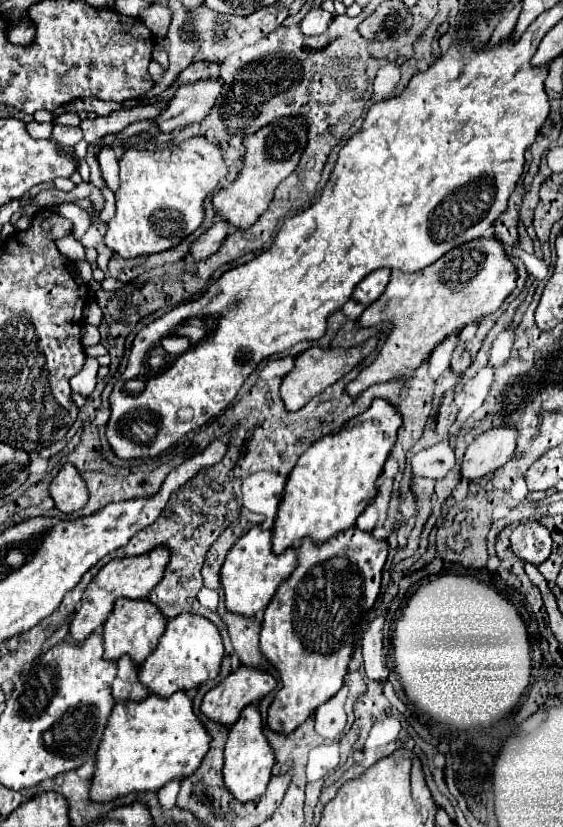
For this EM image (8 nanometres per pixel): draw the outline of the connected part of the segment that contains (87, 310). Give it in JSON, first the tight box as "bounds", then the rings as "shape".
{"bounds":[84,299,102,327],"shape":[[[90,299],[86,303],[86,307],[84,307],[84,319],[86,319],[86,323],[90,323],[94,327],[100,327],[100,323],[102,323],[102,311],[100,311],[100,307],[98,307],[98,303],[94,299]]]}

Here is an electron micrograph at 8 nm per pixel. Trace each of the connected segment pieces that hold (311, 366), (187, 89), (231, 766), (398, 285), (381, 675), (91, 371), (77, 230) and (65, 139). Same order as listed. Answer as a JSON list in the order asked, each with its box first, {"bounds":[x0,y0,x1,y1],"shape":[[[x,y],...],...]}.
[{"bounds":[280,337,378,411],"shape":[[[372,337],[366,343],[356,345],[356,347],[348,347],[348,349],[346,347],[330,347],[330,349],[310,347],[310,349],[306,349],[302,355],[296,357],[296,367],[282,379],[280,395],[282,395],[286,409],[288,411],[302,409],[314,395],[320,395],[326,387],[330,387],[334,381],[342,379],[356,365],[360,365],[376,349],[376,345],[378,345],[378,337]]]},{"bounds":[156,79,224,133],"shape":[[[198,79],[194,83],[184,83],[178,87],[170,101],[168,111],[164,111],[156,123],[164,133],[182,129],[186,125],[202,121],[214,107],[216,99],[224,91],[224,79]]]},{"bounds":[222,703,276,803],"shape":[[[256,703],[250,707],[244,707],[238,723],[234,723],[234,727],[230,727],[224,757],[226,757],[224,771],[222,771],[224,783],[238,801],[244,803],[244,801],[252,801],[252,799],[264,795],[268,781],[272,777],[272,767],[276,765],[276,757],[274,757],[272,745],[268,743],[268,739],[264,735],[262,715],[260,715],[260,709]]]},{"bounds":[348,235,516,395],"shape":[[[494,235],[456,247],[422,271],[392,271],[384,295],[364,309],[358,323],[362,327],[374,327],[380,321],[390,321],[394,323],[394,331],[388,335],[374,363],[362,369],[360,375],[348,383],[348,393],[358,395],[370,385],[390,381],[398,375],[410,375],[442,339],[462,331],[470,321],[494,313],[516,289],[516,279],[516,267],[506,255],[502,241]]]},{"bounds":[362,617,390,683],"shape":[[[376,617],[362,637],[362,655],[364,655],[366,675],[370,681],[376,681],[376,683],[384,683],[390,675],[384,647],[382,647],[382,623],[384,623],[384,617]]]},{"bounds":[70,357,98,397],"shape":[[[88,357],[82,371],[76,373],[72,379],[70,379],[70,387],[74,393],[80,393],[84,397],[90,397],[94,387],[96,387],[96,373],[98,373],[98,361]]]},{"bounds":[56,203,92,241],"shape":[[[62,203],[62,205],[56,207],[56,211],[58,211],[60,215],[64,215],[64,217],[68,217],[68,219],[74,223],[74,233],[72,233],[72,235],[74,235],[76,241],[82,241],[86,229],[88,229],[90,223],[92,223],[92,219],[86,215],[86,211],[82,211],[80,207],[76,207],[76,205],[72,205],[72,203]]]},{"bounds":[52,123,82,147],"shape":[[[56,123],[54,125],[54,131],[52,131],[52,139],[64,147],[74,147],[80,139],[82,139],[82,129],[80,127],[68,127],[68,125],[60,125]]]}]

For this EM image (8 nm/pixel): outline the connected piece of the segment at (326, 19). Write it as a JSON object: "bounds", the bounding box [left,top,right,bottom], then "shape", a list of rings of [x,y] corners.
{"bounds":[300,9,332,35],"shape":[[[310,9],[308,15],[302,19],[300,29],[304,35],[322,35],[330,23],[332,15],[324,9]]]}

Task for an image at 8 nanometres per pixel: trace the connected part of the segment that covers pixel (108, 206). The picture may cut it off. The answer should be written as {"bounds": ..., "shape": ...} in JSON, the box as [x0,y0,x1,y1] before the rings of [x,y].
{"bounds":[98,187,114,223],"shape":[[[104,187],[102,195],[104,195],[104,209],[102,209],[102,213],[100,213],[98,219],[102,223],[108,223],[114,217],[114,193],[108,187]]]}

